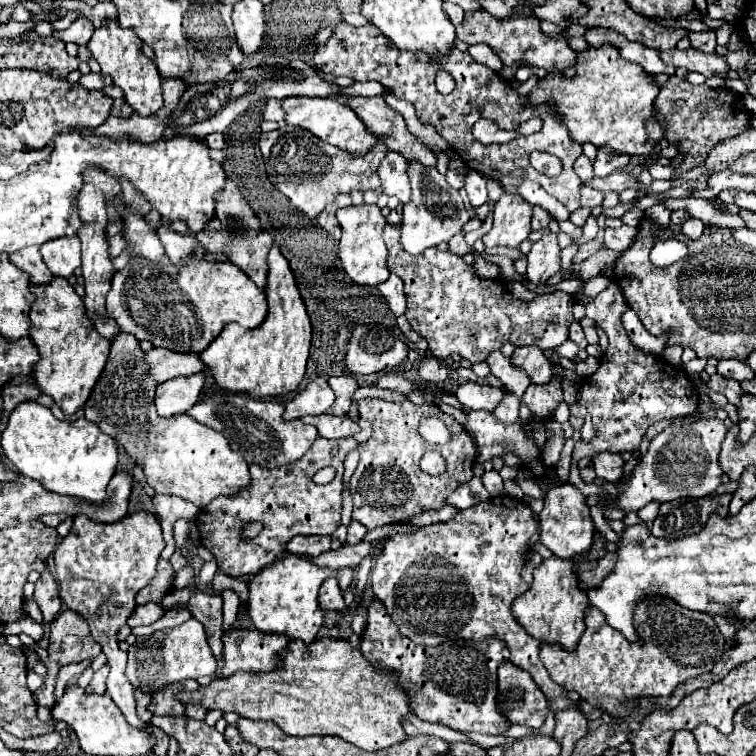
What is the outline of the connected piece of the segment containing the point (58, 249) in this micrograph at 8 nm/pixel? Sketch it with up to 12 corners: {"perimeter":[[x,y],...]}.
{"perimeter":[[78,236],[42,244],[54,276],[70,278],[80,266]]}

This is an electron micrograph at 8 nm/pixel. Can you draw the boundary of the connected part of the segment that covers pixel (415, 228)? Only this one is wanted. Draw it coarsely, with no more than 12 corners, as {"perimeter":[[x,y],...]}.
{"perimeter":[[410,160],[406,252],[448,242],[470,220],[436,168]]}

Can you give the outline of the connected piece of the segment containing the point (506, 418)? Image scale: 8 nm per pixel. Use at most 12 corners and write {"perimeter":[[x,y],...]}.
{"perimeter":[[504,392],[494,416],[504,424],[518,420],[520,398]]}

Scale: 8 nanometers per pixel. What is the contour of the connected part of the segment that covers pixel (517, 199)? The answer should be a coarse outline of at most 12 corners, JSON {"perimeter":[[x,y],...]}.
{"perimeter":[[502,194],[486,248],[516,248],[530,234],[532,206]]}

